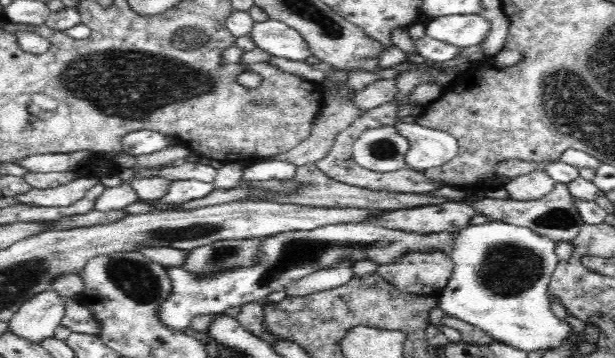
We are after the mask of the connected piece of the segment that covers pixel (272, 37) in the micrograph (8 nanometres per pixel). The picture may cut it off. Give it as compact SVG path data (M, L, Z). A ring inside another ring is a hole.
M267 19L267 21L255 21L251 29L251 38L257 47L275 55L289 59L289 61L305 61L309 55L309 44L305 38L289 25Z

